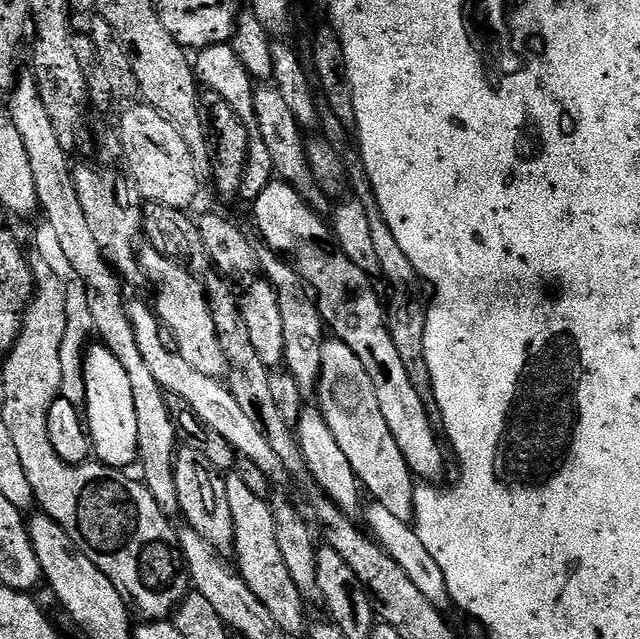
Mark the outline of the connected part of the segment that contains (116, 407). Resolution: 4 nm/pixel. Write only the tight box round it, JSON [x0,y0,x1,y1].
[83,343,139,470]

